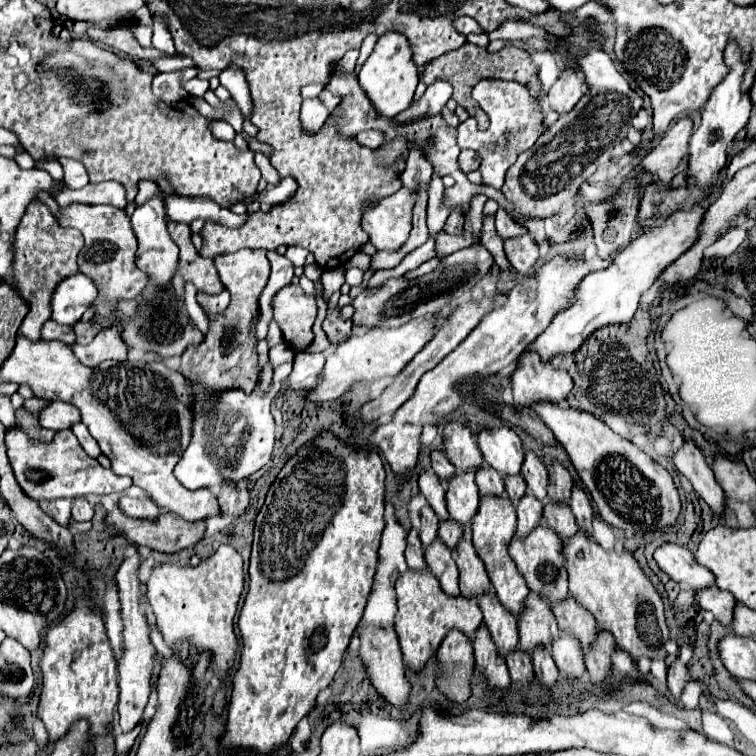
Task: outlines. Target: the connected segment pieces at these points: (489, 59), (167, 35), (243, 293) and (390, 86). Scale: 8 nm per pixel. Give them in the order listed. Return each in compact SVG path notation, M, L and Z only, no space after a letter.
M465 42L461 48L453 50L453 52L447 52L435 60L431 60L427 64L427 70L423 74L423 80L425 84L433 84L437 78L447 78L451 80L455 92L453 92L453 100L463 106L469 116L473 116L479 124L479 130L485 130L487 128L487 114L481 110L481 106L477 106L477 102L471 98L471 90L473 86L483 80L483 78L505 78L505 80L515 80L515 82L521 82L525 84L529 90L531 90L531 96L535 100L541 100L541 86L539 86L539 78L537 78L537 68L533 66L533 74L531 74L531 56L521 50L521 48L515 48L515 46L505 46L503 50L495 52L495 54L489 54L485 48L481 46L475 46L475 44L469 44Z
M155 20L153 26L153 46L157 50L161 50L165 56L175 56L175 46L171 40L171 32L167 32L167 26L163 24L163 20Z
M239 250L229 256L215 256L215 266L223 286L231 294L231 304L223 314L209 316L209 330L199 344L187 346L181 356L181 374L209 388L241 388L251 394L259 382L255 322L259 316L259 296L271 272L269 260L265 250Z
M385 32L371 56L365 60L361 72L359 72L359 82L361 88L365 88L369 100L373 102L375 110L385 116L385 118L395 118L399 112L403 112L411 102L413 102L413 94L419 82L417 76L417 66L413 62L413 50L411 50L411 42L407 40L407 36L399 34L399 32Z

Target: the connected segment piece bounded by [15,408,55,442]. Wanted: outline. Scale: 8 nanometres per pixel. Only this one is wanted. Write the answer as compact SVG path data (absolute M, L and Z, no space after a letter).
M19 408L17 412L15 412L15 424L19 426L19 428L23 428L31 438L35 438L35 440L43 440L43 442L47 442L47 440L51 440L53 436L55 436L55 432L51 432L51 430L47 430L47 428L43 428L41 424L39 424L39 414L37 412L29 412L29 410L25 410L25 408Z

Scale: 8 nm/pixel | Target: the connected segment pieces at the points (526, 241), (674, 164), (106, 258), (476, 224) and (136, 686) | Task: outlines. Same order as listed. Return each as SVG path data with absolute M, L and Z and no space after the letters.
M527 232L523 236L509 238L505 242L505 256L519 274L527 276L527 274L531 274L537 258L539 258L539 246L533 240L533 236Z
M681 118L673 128L665 132L657 148L653 148L643 160L641 160L641 170L651 176L659 176L659 180L671 182L679 172L685 172L689 166L689 138L693 132L693 120L691 118Z
M73 202L65 208L59 208L57 216L59 226L63 228L77 228L85 236L85 248L83 256L79 256L79 270L95 278L95 284L99 284L99 296L93 304L97 308L97 314L93 320L111 318L117 312L117 300L129 300L139 296L139 292L147 286L149 276L141 272L135 264L135 252L137 252L137 238L131 228L131 220L125 214L125 210L107 206L107 204L79 204Z
M475 196L475 198L473 198L473 204L471 204L471 210L469 210L467 216L465 216L465 230L477 234L477 238L479 238L479 232L481 232L483 206L485 206L485 202L487 202L485 196Z
M129 554L117 570L117 586L119 586L119 602L121 602L121 620L123 620L123 656L119 660L119 726L123 732L135 728L141 720L147 698L151 694L151 678L153 678L153 662L157 652L151 644L151 624L147 616L141 612L141 582L139 582L139 566L141 556Z

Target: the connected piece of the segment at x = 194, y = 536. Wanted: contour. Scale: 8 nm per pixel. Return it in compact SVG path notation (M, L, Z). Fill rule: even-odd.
M119 508L109 512L107 524L121 526L125 538L135 546L147 546L159 552L179 552L195 546L205 534L205 522L187 522L175 514L161 514L157 520L129 518Z

